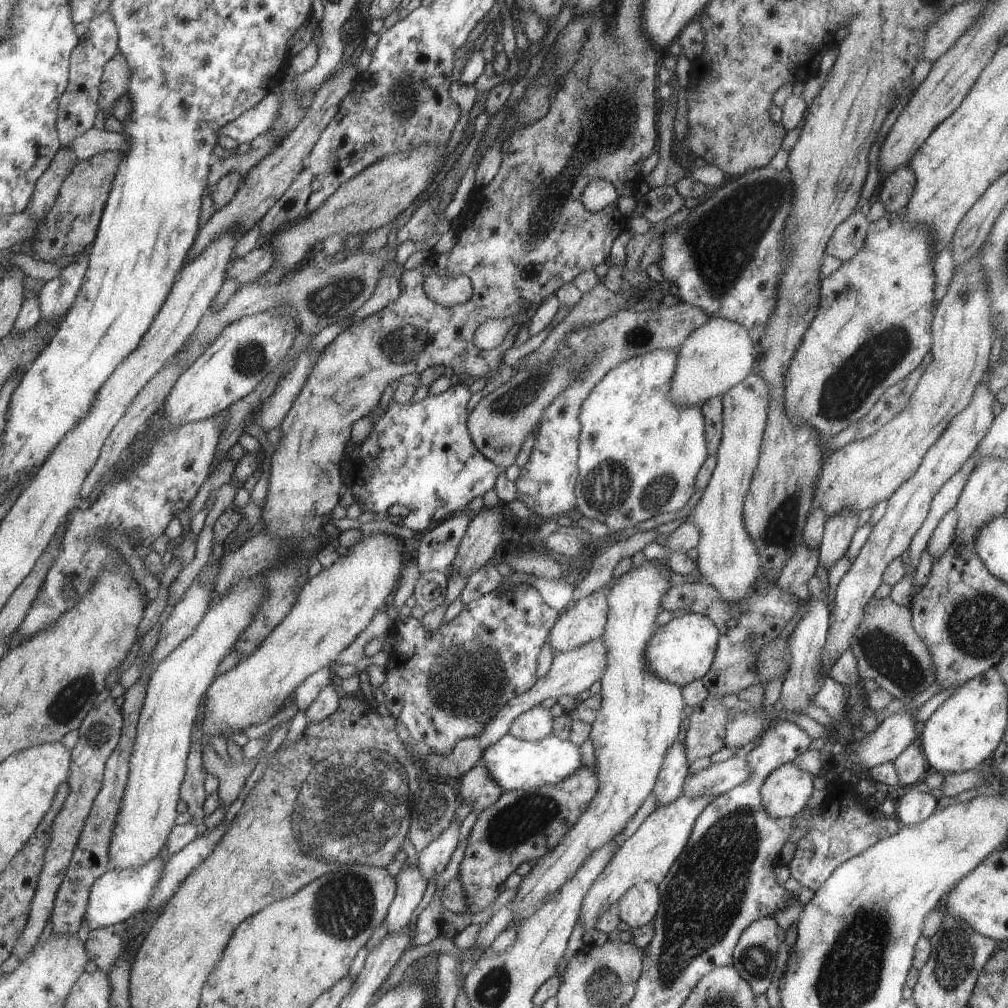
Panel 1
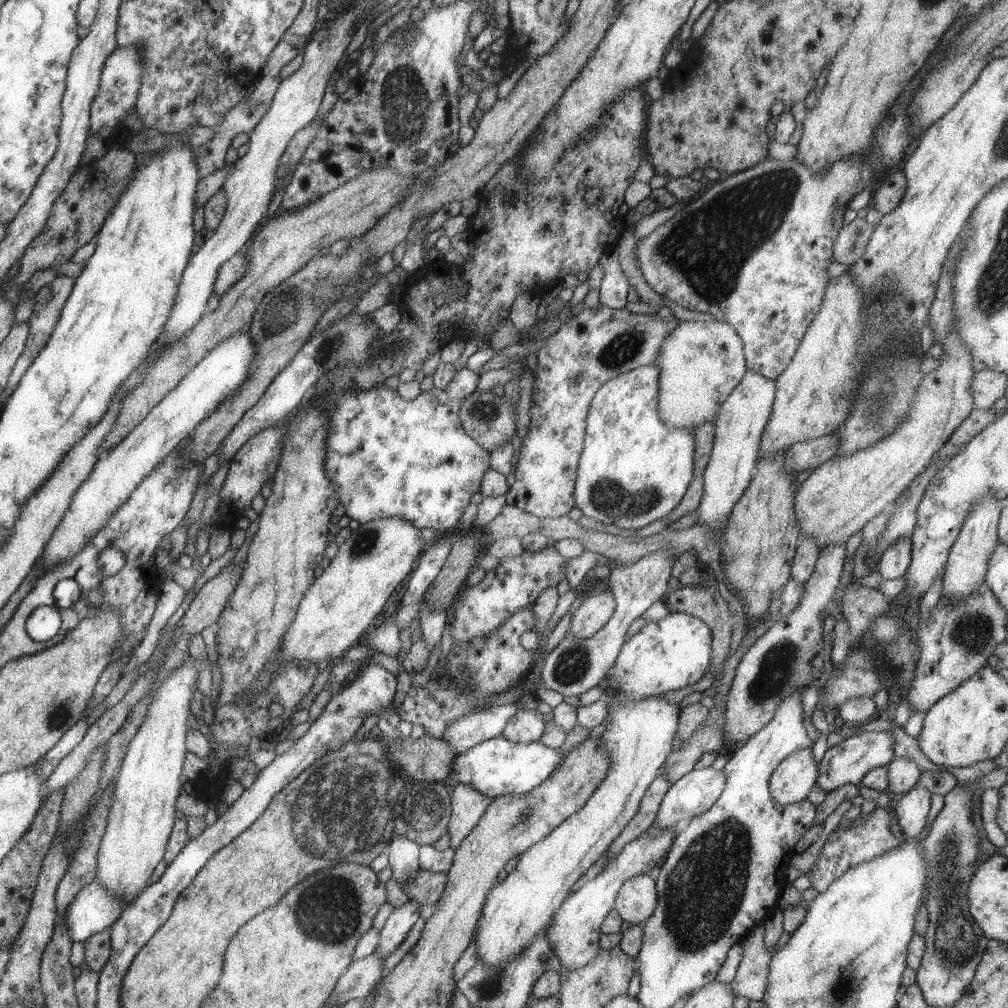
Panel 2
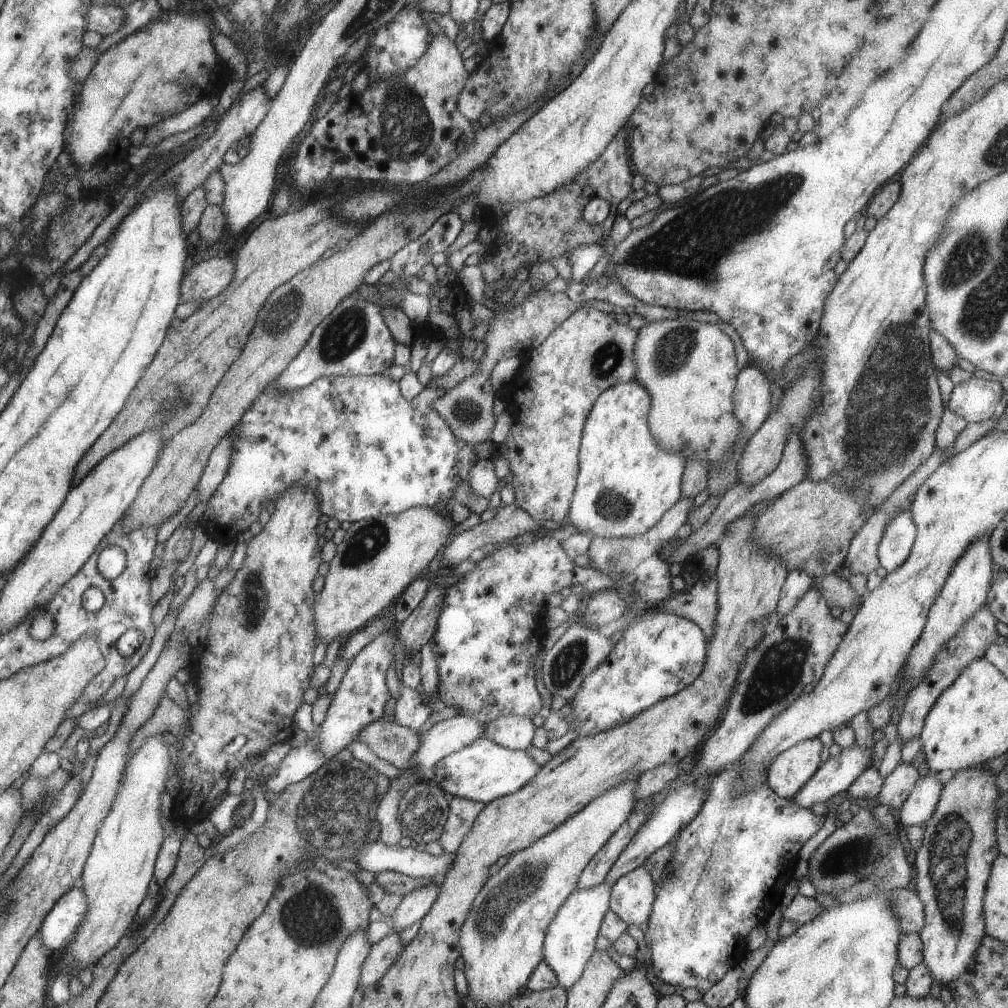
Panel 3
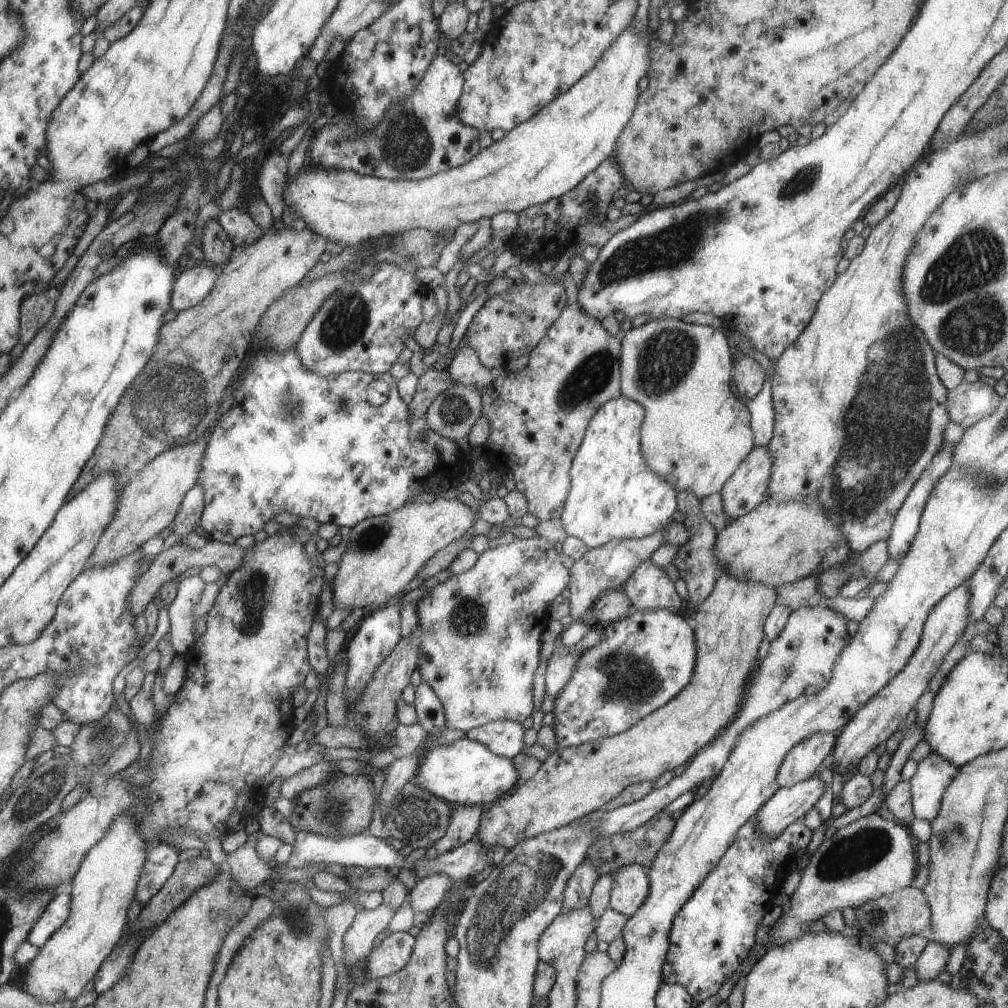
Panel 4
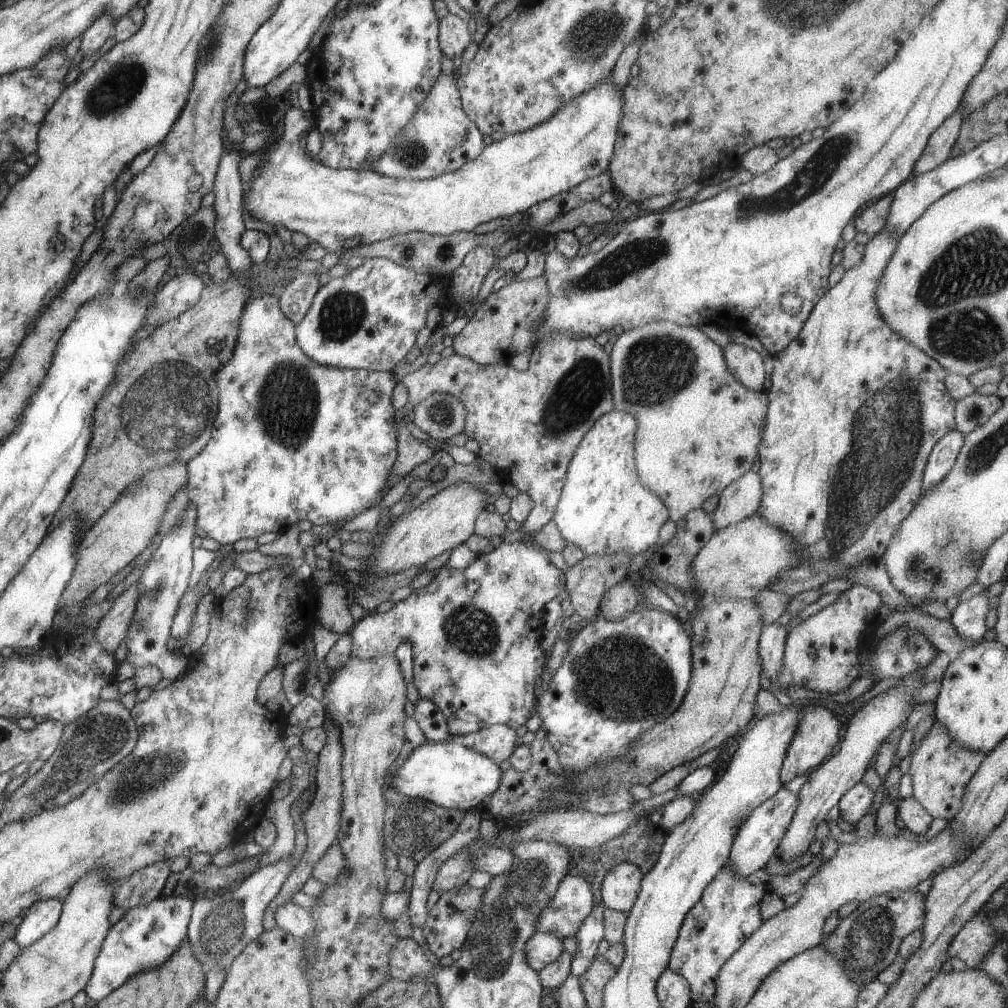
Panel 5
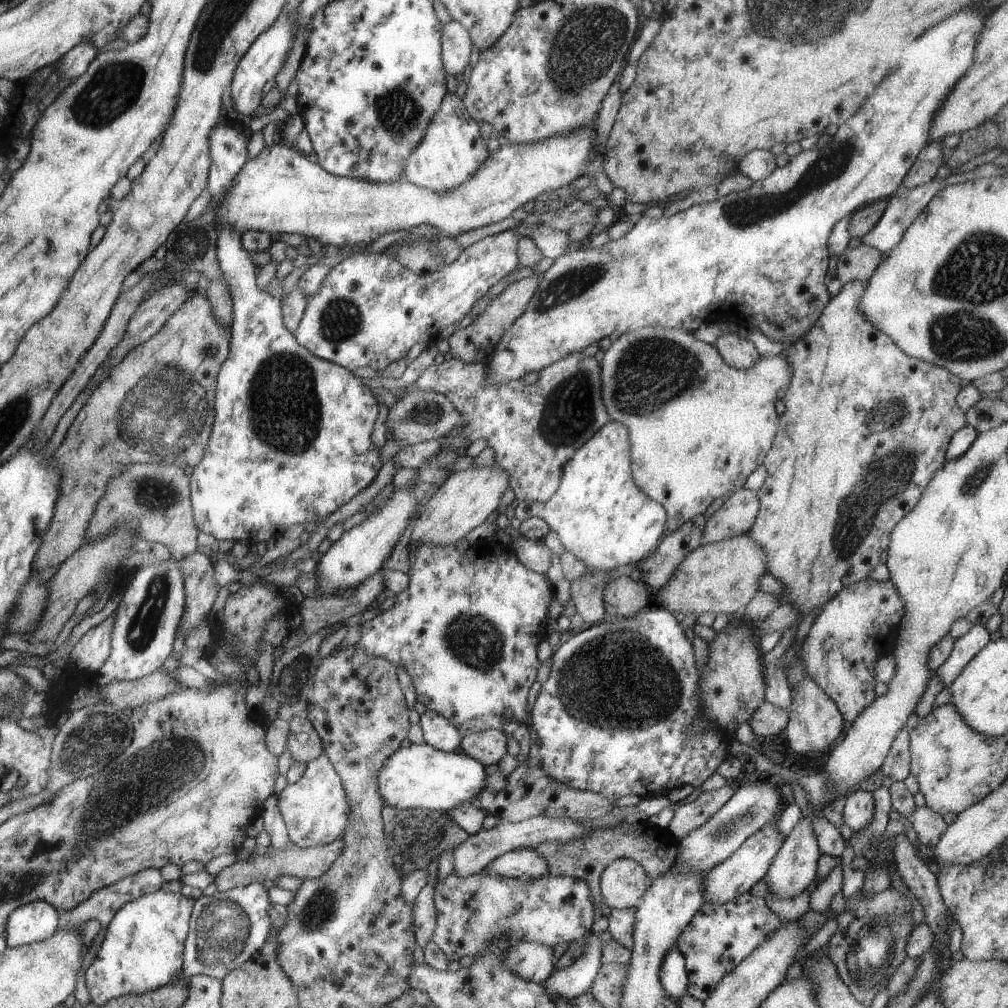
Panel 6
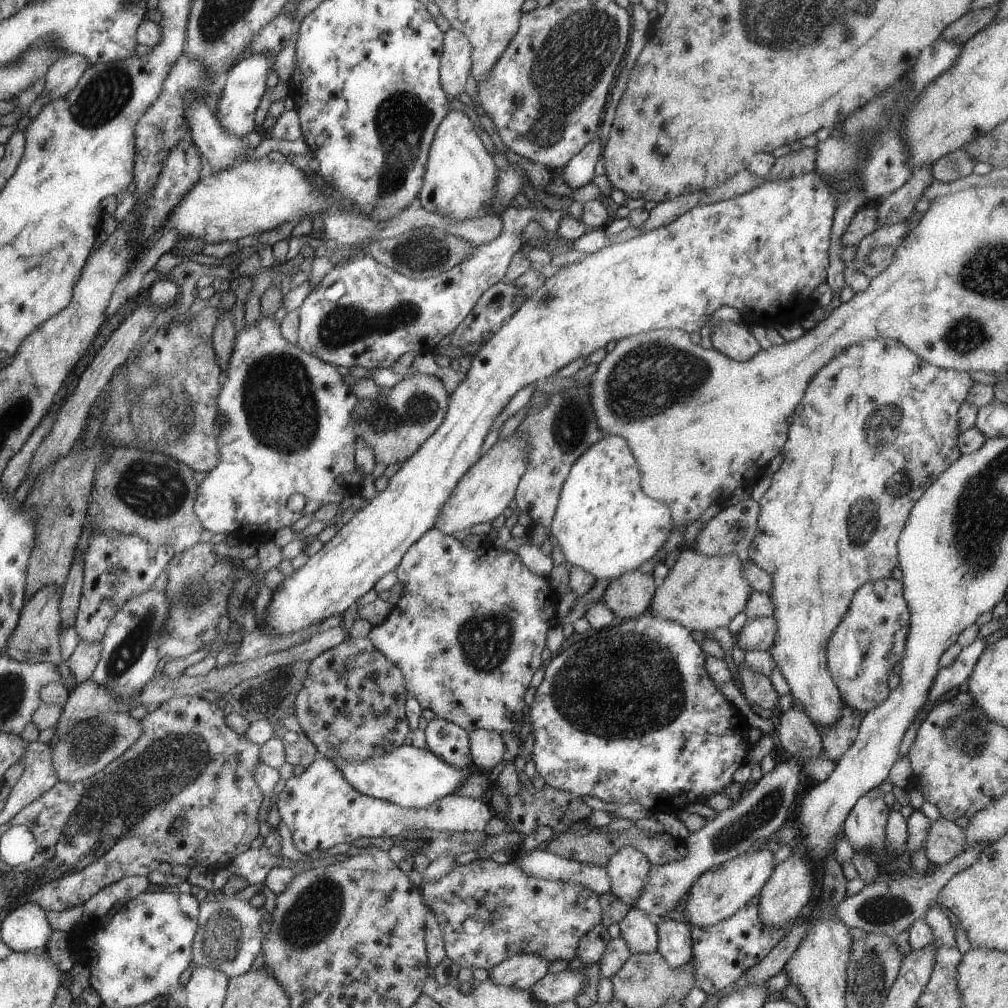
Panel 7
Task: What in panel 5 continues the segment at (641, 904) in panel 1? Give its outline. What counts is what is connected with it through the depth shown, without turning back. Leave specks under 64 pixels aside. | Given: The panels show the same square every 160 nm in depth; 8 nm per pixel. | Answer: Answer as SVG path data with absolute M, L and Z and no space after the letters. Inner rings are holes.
M623 862L613 866L601 882L603 906L628 913L637 899L643 876L643 872L635 864Z

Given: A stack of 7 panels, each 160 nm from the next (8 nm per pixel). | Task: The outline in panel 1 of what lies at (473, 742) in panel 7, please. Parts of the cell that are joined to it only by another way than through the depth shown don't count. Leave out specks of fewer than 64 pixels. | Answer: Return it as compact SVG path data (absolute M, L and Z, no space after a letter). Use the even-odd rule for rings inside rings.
M542 705L523 712L510 725L508 734L523 741L541 741L552 735L552 716Z

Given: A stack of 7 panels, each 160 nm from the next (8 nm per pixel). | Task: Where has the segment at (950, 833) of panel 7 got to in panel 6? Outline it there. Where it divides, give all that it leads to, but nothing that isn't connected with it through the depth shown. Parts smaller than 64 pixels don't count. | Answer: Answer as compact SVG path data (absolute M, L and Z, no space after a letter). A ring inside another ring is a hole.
M916 807L912 815L912 826L917 832L920 844L934 848L942 833L949 827L941 814L934 812L930 807Z

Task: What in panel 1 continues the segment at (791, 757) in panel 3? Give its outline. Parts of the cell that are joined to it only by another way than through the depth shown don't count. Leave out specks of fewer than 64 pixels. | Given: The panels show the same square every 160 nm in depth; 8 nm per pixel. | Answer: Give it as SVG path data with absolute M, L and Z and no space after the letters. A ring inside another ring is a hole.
M795 763L780 765L763 782L762 806L771 817L796 817L806 806L816 776Z

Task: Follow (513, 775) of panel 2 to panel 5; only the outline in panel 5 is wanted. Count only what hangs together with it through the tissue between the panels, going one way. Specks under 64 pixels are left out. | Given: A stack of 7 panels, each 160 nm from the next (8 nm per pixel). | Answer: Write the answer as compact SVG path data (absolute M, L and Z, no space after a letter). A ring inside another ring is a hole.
M451 739L426 741L396 770L390 786L407 798L422 799L445 809L469 812L496 793L503 776L498 762Z

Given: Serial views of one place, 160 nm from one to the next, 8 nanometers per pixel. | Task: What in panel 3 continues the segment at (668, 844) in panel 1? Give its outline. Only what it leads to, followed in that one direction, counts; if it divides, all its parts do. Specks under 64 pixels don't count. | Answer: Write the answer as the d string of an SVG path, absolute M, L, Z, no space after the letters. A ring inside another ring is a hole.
M605 882L594 888L576 888L549 925L544 942L544 960L554 971L559 984L567 991L580 980L582 973L588 967L589 958L596 952L594 944L600 934L603 918L610 910L611 898L612 887Z

